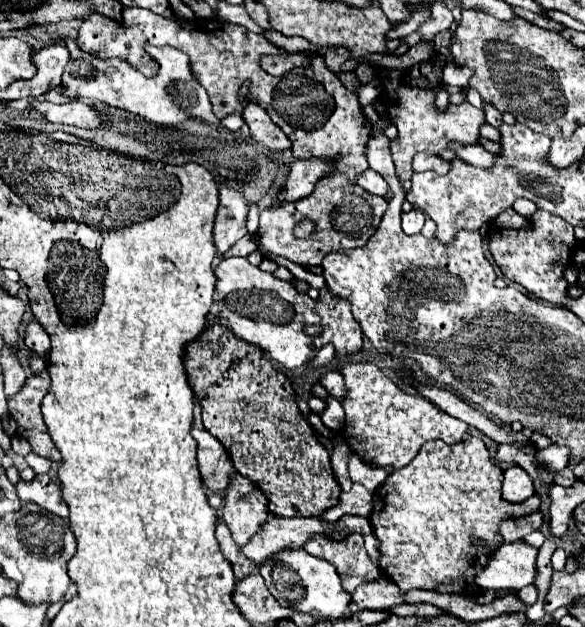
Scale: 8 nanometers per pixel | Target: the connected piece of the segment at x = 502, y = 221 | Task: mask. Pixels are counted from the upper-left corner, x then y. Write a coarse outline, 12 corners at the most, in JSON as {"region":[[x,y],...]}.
{"region":[[512,208],[496,218],[502,229],[530,228],[527,218]]}

